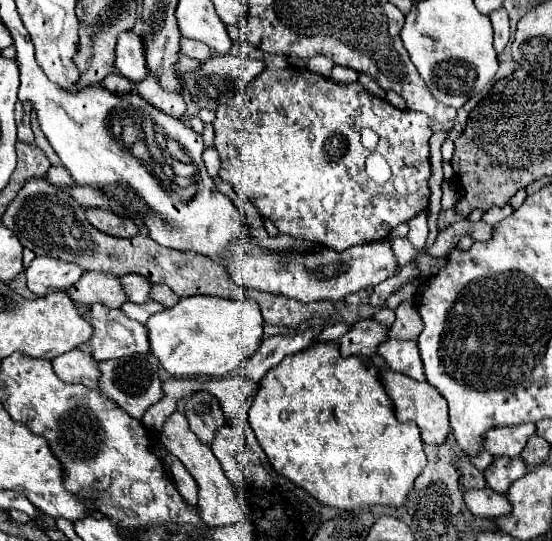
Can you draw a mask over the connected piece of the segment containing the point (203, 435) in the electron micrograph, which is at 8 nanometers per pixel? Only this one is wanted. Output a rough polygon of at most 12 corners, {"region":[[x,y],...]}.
{"region":[[208,392],[186,400],[186,418],[200,442],[212,446],[226,424]]}

